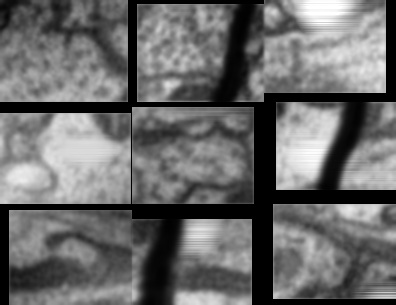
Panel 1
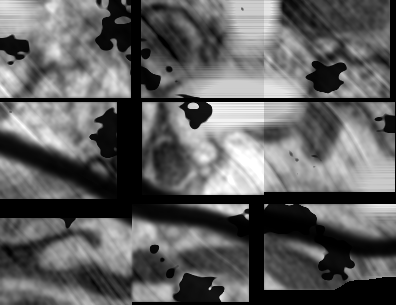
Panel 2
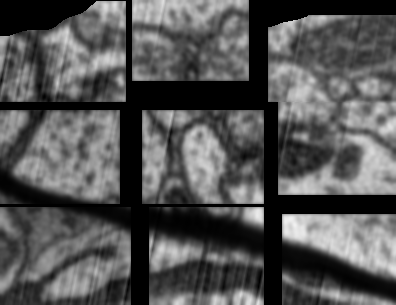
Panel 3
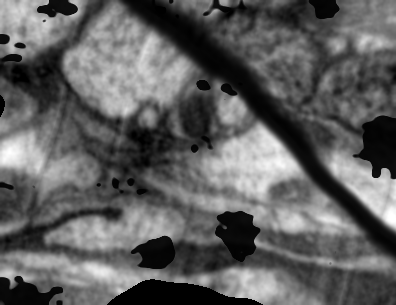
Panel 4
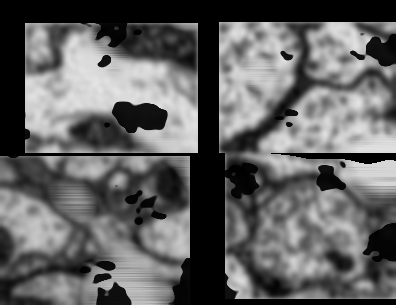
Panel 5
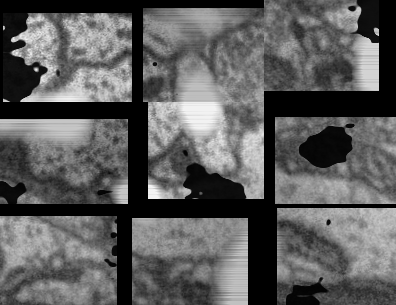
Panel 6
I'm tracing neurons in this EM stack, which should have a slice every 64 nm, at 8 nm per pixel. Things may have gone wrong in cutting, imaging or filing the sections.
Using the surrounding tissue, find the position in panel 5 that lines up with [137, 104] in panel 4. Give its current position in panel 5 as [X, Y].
[108, 166]

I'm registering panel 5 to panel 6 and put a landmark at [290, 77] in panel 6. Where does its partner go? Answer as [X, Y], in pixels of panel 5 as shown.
[355, 268]

